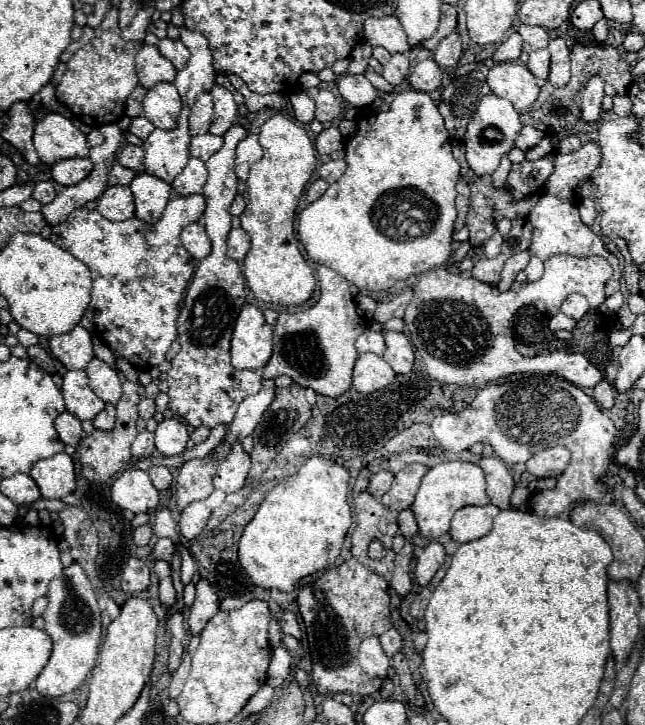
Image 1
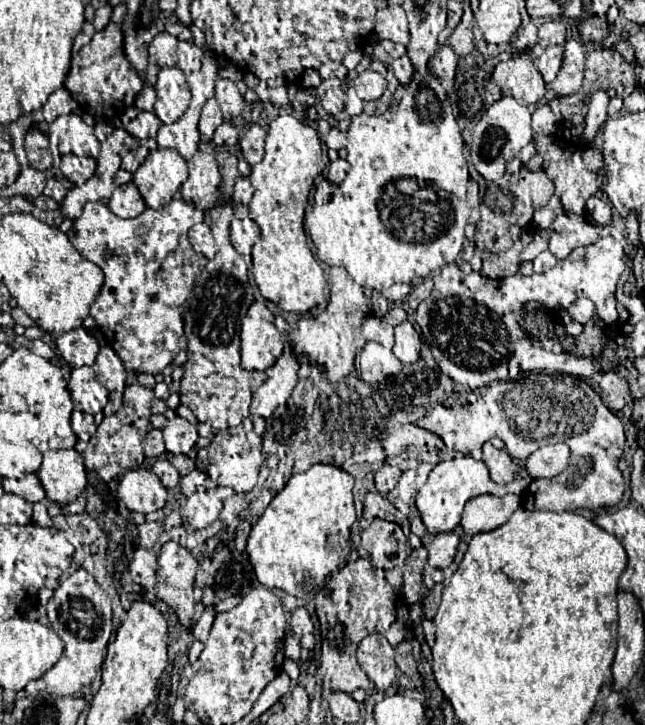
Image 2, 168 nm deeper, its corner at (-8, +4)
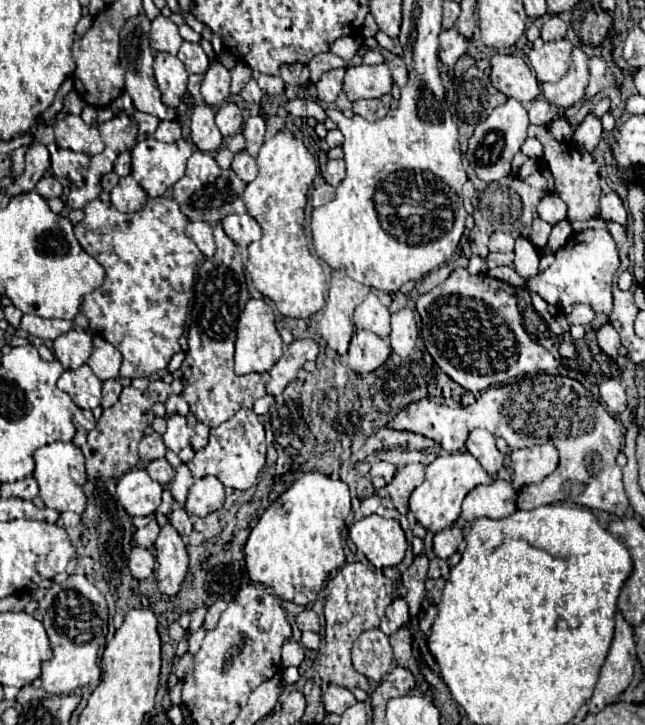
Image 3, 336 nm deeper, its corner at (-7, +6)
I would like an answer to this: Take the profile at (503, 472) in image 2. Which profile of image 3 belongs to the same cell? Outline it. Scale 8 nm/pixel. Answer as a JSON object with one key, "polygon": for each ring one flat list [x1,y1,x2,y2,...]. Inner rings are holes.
{"polygon":[[472,430,466,442,466,448,490,476,496,476,498,470,504,468,504,456,498,452,494,444,494,436,490,432]]}

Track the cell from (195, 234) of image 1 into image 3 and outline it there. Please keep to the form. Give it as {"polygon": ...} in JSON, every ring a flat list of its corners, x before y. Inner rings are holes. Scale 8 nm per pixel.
{"polygon":[[188,222,186,226,186,234,194,240,194,244,200,248,200,252,208,258,214,256,216,244,214,244,214,236,212,236,212,228,208,222]]}

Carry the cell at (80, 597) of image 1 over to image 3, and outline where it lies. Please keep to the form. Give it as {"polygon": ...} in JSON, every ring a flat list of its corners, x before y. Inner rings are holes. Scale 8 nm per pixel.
{"polygon":[[70,574,64,582,46,590,44,598,40,600,40,612,54,650,54,658,42,664,42,688,48,694,70,694,80,686,96,684,102,674,98,652,106,642,108,630,108,606,102,592,88,582,84,574]]}

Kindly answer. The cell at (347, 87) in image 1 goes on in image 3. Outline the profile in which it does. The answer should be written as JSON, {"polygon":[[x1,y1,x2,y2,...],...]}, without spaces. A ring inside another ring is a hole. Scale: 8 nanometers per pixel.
{"polygon":[[386,64,378,66,356,66,346,68,344,76,344,92,350,102,360,98,380,98,388,94,392,88,392,76]]}

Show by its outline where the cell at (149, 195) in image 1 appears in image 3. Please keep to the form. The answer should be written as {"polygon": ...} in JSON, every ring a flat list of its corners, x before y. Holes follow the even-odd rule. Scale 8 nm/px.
{"polygon":[[146,136,132,148,132,178,150,198,158,198,184,176,190,156,192,144,182,138,166,144]]}

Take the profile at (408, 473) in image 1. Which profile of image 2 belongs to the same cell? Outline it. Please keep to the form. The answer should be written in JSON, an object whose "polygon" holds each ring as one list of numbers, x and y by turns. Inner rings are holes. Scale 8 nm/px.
{"polygon":[[419,464,417,468,405,470,399,478,399,482,395,484,395,488,385,496,399,512,403,512,405,516,409,516,415,508,415,496,417,490,425,484,427,474,431,470,431,464]]}

